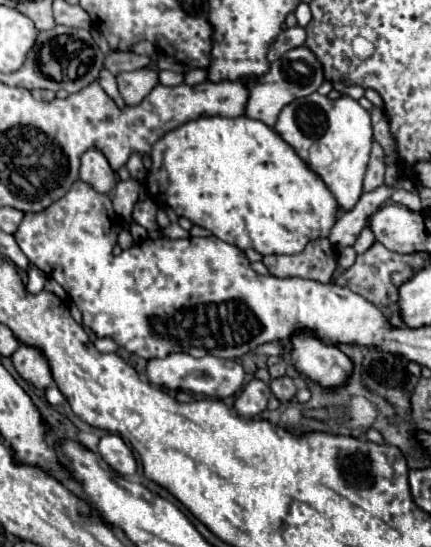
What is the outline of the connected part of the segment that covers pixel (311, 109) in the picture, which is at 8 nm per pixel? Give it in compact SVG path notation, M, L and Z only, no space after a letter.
M312 93L288 103L280 111L274 129L294 147L308 167L324 179L342 211L356 205L362 195L362 179L372 149L370 113L356 99L342 95L340 99L332 101L320 93Z

